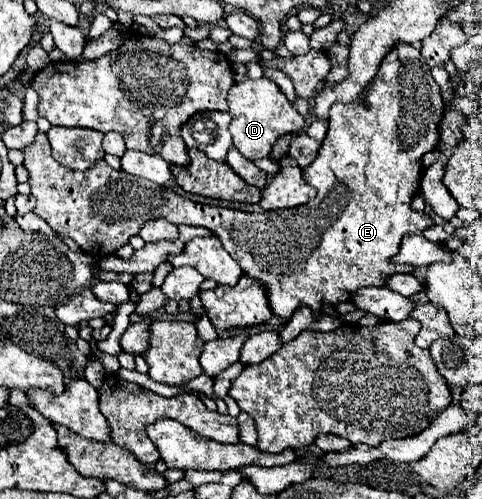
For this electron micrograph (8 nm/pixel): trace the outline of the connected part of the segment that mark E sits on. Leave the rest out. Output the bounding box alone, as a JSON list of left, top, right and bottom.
[22,44,444,320]

